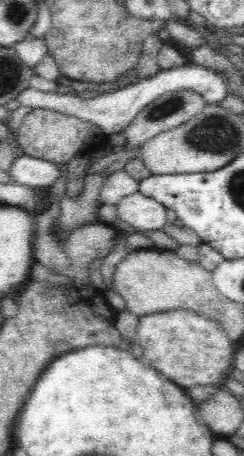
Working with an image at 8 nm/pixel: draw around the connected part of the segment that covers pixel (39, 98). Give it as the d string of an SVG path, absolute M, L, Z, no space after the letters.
M185 63L170 69L160 70L151 78L137 80L128 86L103 93L94 98L82 98L79 95L73 95L67 92L41 92L31 86L25 88L17 98L20 106L31 106L36 110L55 111L61 114L75 116L81 120L93 122L99 127L105 135L109 136L114 133L121 133L127 129L131 121L159 96L167 94L167 92L177 92L177 90L192 90L203 96L204 100L211 104L219 104L228 93L227 85L225 85L225 77L215 70L201 65Z

